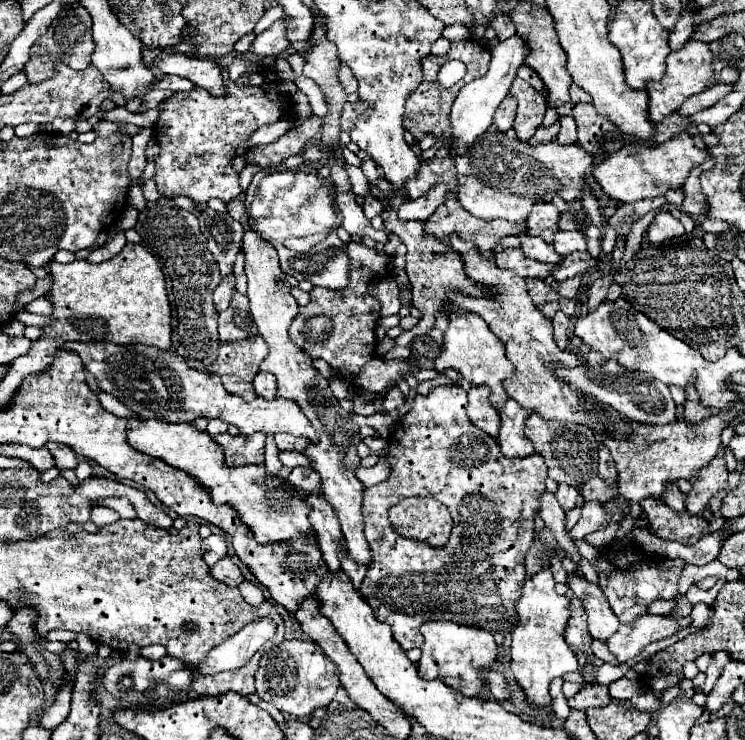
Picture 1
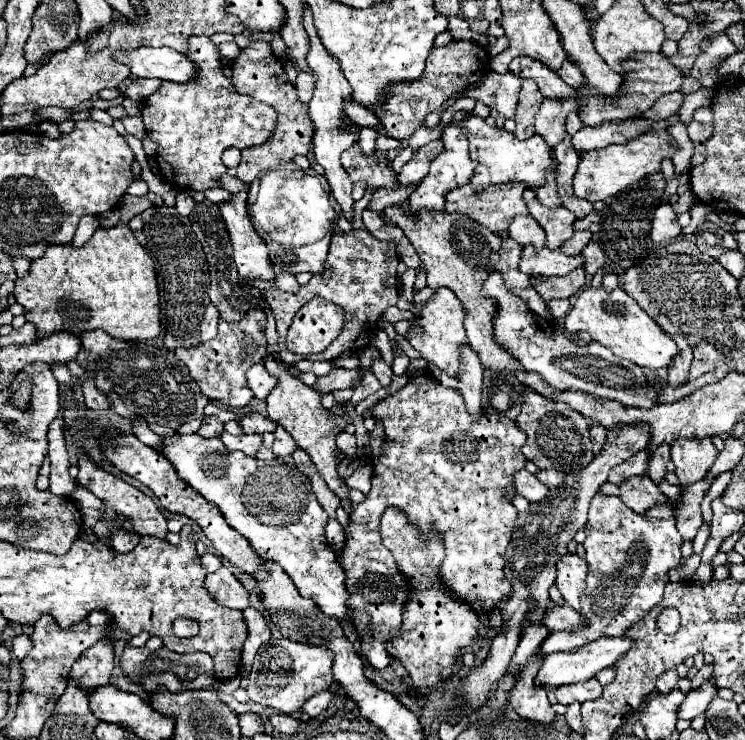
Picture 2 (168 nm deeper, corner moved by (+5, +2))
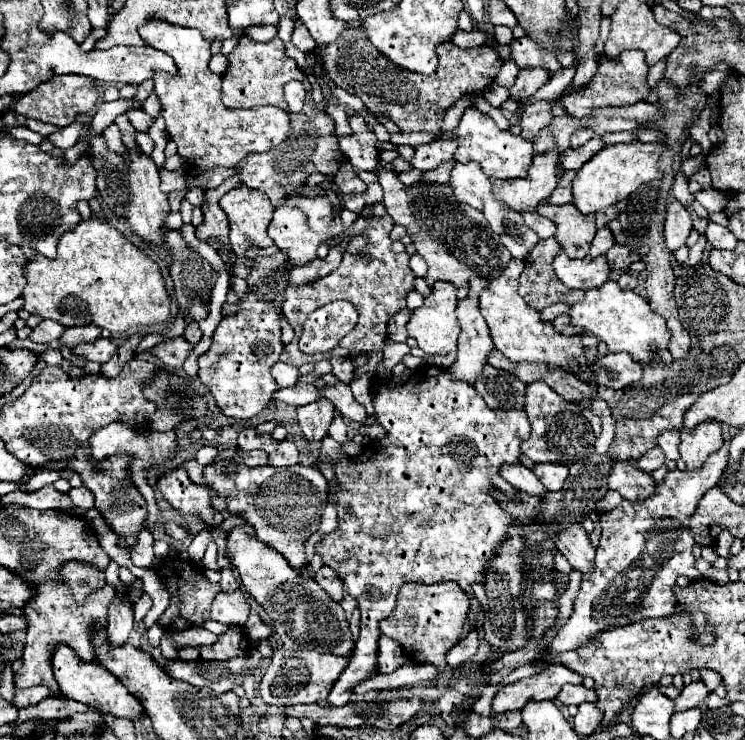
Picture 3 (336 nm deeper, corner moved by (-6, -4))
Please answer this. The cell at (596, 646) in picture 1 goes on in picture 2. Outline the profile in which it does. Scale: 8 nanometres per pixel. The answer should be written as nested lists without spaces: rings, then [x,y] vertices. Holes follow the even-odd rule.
[[[568,604],[548,608],[544,616],[544,626],[548,630],[572,630],[582,624],[582,618],[576,610],[572,610]]]

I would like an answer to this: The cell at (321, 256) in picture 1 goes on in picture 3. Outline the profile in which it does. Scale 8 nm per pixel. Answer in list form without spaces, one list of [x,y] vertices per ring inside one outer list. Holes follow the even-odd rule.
[[[283,204],[273,210],[273,218],[267,232],[275,246],[287,254],[291,266],[305,266],[315,258],[321,242],[327,242],[321,234],[305,228],[305,218],[291,204]]]

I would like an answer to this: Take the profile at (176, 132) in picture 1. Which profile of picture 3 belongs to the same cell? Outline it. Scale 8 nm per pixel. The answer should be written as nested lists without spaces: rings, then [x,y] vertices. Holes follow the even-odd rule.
[[[149,22],[149,24],[141,26],[139,34],[147,40],[149,46],[167,52],[177,64],[179,78],[171,78],[169,74],[155,74],[153,80],[155,80],[155,94],[159,96],[159,102],[161,102],[161,114],[165,118],[167,134],[171,140],[177,142],[179,156],[187,162],[189,168],[195,168],[195,170],[199,170],[199,168],[213,170],[219,166],[231,168],[231,166],[239,164],[247,154],[269,152],[287,138],[291,120],[285,110],[275,108],[275,106],[255,106],[255,108],[233,110],[221,102],[221,76],[209,70],[211,50],[209,50],[209,42],[199,34],[199,30],[179,28],[179,26],[171,26],[167,22]]]

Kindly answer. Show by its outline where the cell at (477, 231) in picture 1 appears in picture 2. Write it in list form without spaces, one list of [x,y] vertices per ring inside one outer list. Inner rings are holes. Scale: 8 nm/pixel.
[[[508,182],[508,184],[496,184],[492,188],[478,188],[472,190],[470,184],[452,190],[446,196],[446,212],[466,212],[470,218],[474,218],[478,224],[488,226],[492,232],[504,234],[516,214],[528,214],[528,208],[522,200],[522,192],[528,188],[528,184],[522,182]]]

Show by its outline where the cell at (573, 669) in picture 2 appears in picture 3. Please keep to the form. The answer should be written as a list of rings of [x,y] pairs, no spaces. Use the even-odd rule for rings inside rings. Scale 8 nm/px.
[[[551,664],[547,670],[531,678],[503,686],[493,698],[493,714],[505,710],[521,710],[527,700],[555,700],[561,686],[565,684],[583,684],[583,676],[567,666]]]

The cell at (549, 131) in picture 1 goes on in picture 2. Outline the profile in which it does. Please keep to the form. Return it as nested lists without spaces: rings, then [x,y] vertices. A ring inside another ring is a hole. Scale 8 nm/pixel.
[[[572,96],[572,100],[544,100],[536,116],[536,132],[544,136],[550,146],[556,146],[568,136],[564,126],[566,114],[578,108],[580,104],[576,104],[576,96]]]

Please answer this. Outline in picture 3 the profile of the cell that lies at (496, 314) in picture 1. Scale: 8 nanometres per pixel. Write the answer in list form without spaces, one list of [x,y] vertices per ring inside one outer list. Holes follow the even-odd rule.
[[[381,170],[379,184],[383,186],[385,198],[383,206],[395,224],[407,228],[413,240],[415,252],[427,260],[429,272],[427,282],[451,282],[457,286],[457,298],[465,300],[469,294],[469,280],[479,276],[483,280],[497,278],[513,258],[509,250],[501,244],[499,234],[495,234],[483,216],[483,212],[463,206],[451,198],[451,188],[447,184],[411,184],[405,186],[395,172]]]

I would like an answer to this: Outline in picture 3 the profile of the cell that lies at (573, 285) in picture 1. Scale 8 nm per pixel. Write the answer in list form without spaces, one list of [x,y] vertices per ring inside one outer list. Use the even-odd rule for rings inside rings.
[[[555,238],[541,240],[531,254],[525,258],[525,270],[519,278],[519,294],[521,298],[537,310],[545,306],[565,302],[575,304],[583,300],[585,290],[571,290],[559,282],[555,272],[551,272],[551,258],[553,258],[553,242]]]

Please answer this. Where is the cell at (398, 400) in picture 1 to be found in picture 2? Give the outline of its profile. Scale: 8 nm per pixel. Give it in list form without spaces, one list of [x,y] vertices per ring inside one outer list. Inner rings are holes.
[[[378,358],[378,360],[372,362],[370,370],[372,370],[372,374],[378,378],[378,382],[380,382],[384,388],[388,388],[390,378],[392,378],[392,368],[390,368],[382,358]]]

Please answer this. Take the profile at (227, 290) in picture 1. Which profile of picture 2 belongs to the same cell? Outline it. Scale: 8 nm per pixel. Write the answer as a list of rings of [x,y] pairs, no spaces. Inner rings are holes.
[[[210,304],[204,312],[202,324],[200,324],[200,342],[206,342],[218,334],[218,310]]]

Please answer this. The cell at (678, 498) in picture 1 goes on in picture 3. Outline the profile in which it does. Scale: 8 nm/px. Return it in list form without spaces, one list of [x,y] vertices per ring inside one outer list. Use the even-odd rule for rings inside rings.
[[[665,432],[659,436],[659,448],[665,452],[667,460],[679,460],[679,432]]]

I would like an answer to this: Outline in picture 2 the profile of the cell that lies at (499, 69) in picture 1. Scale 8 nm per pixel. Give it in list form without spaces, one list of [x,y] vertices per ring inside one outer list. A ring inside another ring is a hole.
[[[450,124],[444,134],[442,134],[442,142],[444,142],[444,150],[432,160],[430,164],[430,172],[426,174],[426,178],[420,182],[420,186],[416,188],[416,192],[410,196],[408,204],[410,204],[410,212],[416,212],[420,208],[430,208],[430,210],[436,210],[436,208],[444,208],[444,202],[446,202],[446,194],[454,188],[460,188],[464,186],[474,168],[476,168],[476,162],[470,160],[468,156],[468,140],[466,140],[466,130],[460,128],[460,124]]]

